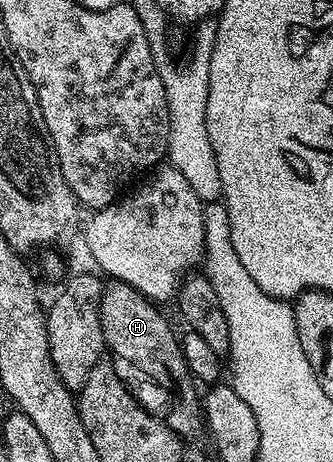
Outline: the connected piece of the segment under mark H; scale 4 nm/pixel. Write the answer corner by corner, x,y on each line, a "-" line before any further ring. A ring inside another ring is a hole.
110,280
101,290
101,330
105,336
108,352
122,357
129,365
134,365
141,373
146,373
153,381
158,381
165,389
173,392
173,405
169,409
167,424
182,439
197,437
206,428
203,416
203,401
198,386
189,374
178,330
169,326
169,321
160,313
158,306
144,297
135,287
122,281

